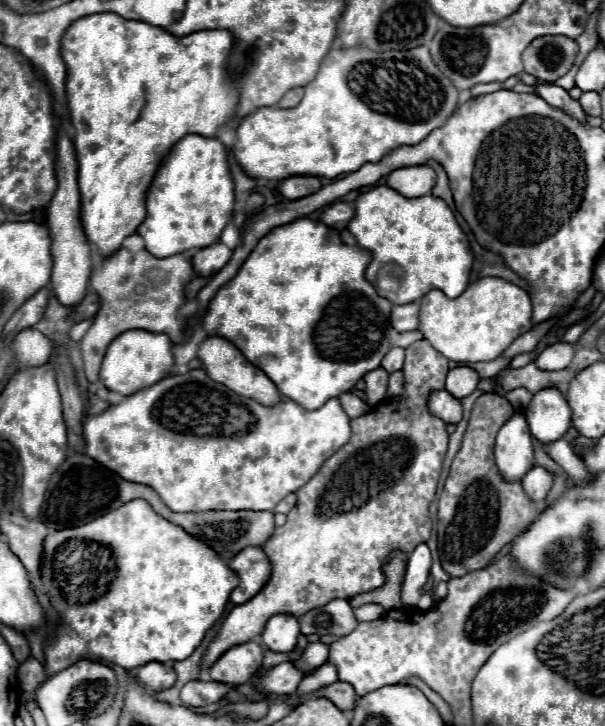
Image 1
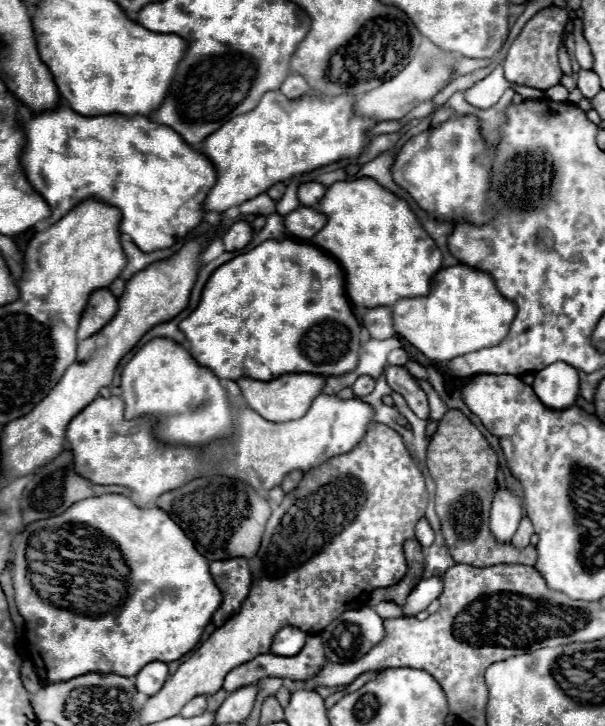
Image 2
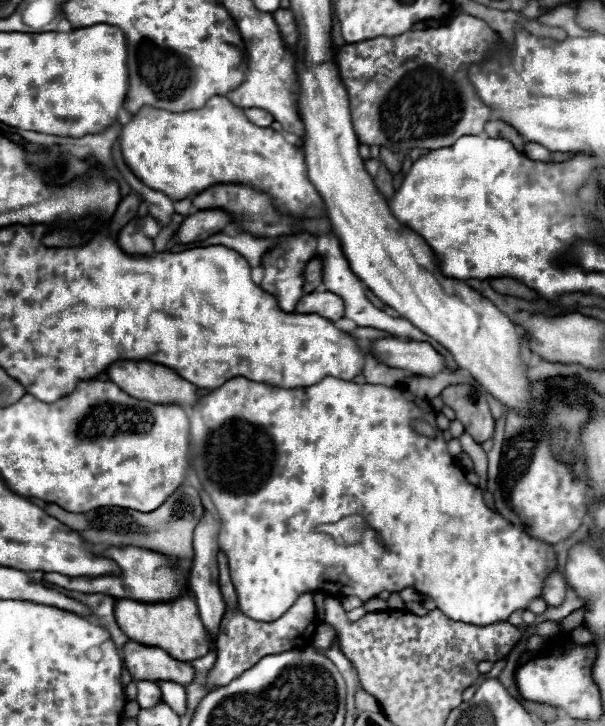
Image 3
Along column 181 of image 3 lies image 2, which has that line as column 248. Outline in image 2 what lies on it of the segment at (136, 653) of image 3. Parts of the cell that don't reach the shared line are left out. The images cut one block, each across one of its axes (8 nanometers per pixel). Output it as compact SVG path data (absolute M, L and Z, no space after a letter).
M308 636L304 648L296 656L258 654L250 662L234 668L224 680L224 690L238 690L238 686L248 686L250 682L262 678L312 678L324 666L324 662L326 656L322 650L322 640L318 636Z

